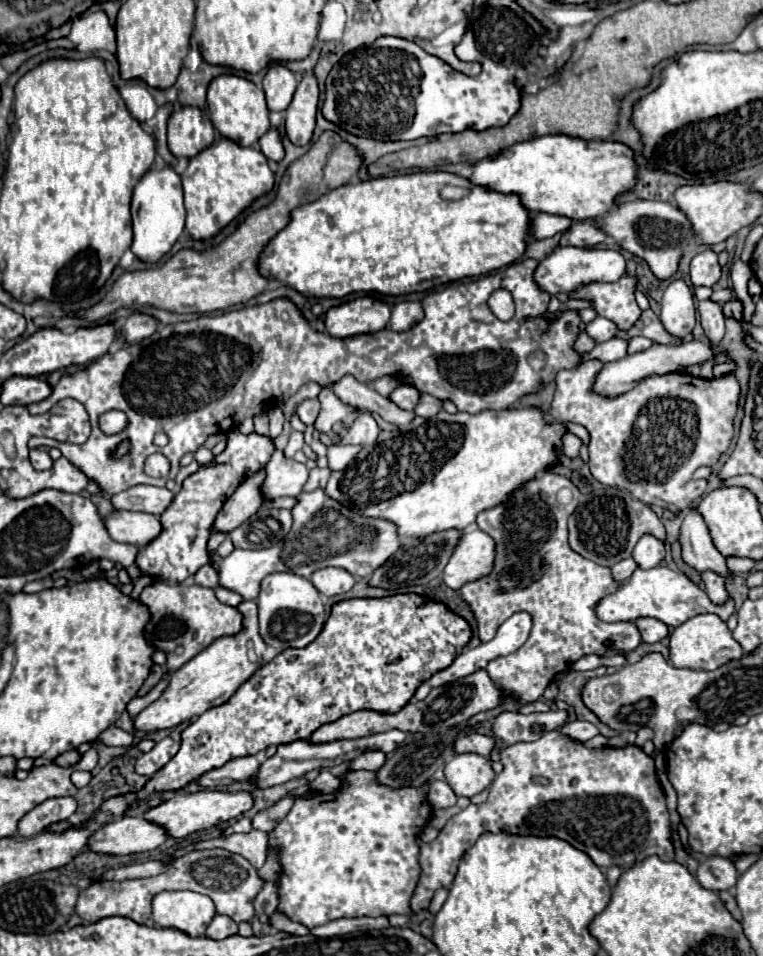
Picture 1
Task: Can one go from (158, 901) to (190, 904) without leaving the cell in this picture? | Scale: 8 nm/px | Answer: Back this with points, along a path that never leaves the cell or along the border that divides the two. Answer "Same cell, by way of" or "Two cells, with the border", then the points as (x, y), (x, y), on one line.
Same cell, by way of (174, 903)

